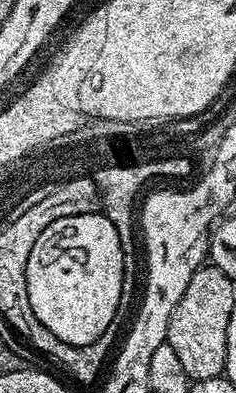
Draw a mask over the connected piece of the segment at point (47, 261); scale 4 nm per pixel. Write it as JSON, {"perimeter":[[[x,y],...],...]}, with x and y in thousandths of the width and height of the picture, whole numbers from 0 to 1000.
{"perimeter":[[[424,537],[250,555],[250,565],[216,565],[216,575],[165,595],[114,656],[114,758],[131,768],[131,794],[216,840],[216,850],[233,850],[233,860],[326,885],[364,885],[449,852],[513,784],[513,730],[538,720],[534,639],[513,626],[517,593],[496,590],[479,567]]]}

